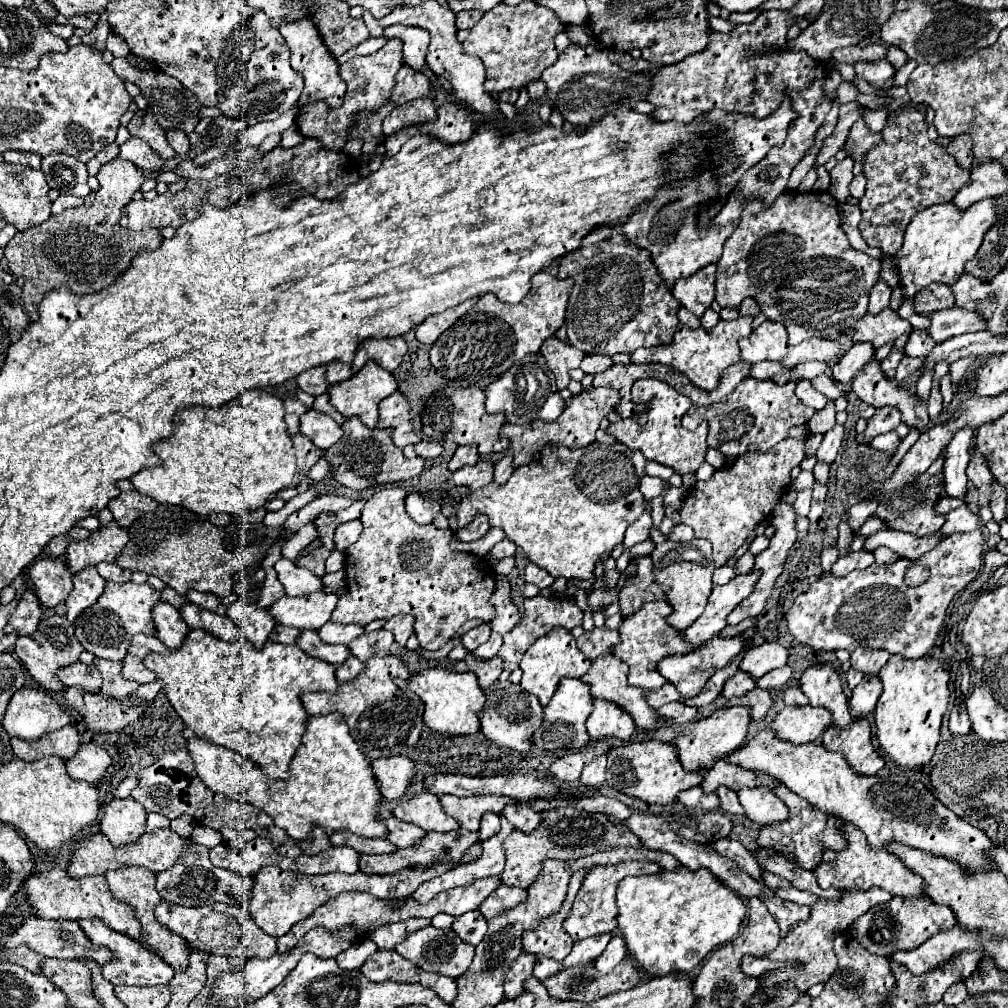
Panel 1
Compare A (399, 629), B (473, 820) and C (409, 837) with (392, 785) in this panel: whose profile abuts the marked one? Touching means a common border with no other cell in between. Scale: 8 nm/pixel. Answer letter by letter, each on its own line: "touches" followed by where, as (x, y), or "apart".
A: apart
B: apart
C: apart

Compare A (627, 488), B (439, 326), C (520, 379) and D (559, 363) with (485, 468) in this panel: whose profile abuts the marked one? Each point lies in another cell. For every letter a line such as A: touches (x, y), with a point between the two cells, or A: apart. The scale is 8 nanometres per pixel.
A: touches (480, 487)
B: apart
C: apart
D: apart

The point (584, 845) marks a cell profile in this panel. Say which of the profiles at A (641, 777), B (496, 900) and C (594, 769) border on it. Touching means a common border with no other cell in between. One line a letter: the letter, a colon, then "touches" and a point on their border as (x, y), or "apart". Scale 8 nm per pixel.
A: apart
B: touches (514, 886)
C: apart

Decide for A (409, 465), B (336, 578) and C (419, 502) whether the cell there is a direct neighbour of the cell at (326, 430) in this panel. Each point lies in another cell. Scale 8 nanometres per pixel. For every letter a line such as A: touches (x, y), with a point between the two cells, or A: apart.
A: touches (337, 440)
B: apart
C: apart

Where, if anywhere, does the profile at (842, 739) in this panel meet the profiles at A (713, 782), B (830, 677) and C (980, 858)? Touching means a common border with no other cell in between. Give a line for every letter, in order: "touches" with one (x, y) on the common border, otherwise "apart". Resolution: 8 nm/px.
A: apart
B: touches (842, 728)
C: touches (845, 761)

